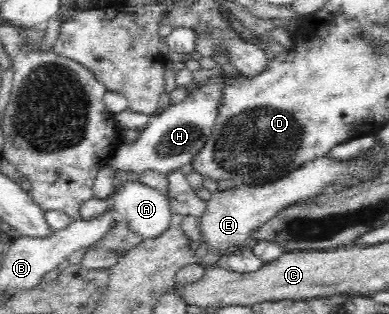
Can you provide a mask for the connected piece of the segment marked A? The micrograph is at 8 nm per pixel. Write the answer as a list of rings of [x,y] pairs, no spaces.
[[[114,180],[113,203],[119,214],[144,240],[157,238],[171,223],[168,196],[141,182]]]

